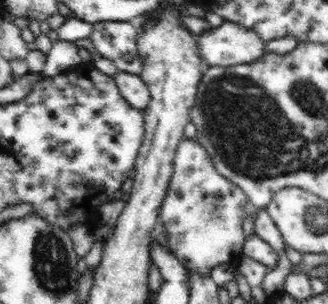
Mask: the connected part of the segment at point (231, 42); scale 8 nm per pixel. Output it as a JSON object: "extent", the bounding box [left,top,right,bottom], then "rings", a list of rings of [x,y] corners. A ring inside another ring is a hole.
{"extent":[197,20,265,67],"rings":[[[223,20],[221,26],[209,28],[199,35],[197,47],[199,57],[209,67],[226,67],[256,61],[264,54],[265,43],[257,31]]]}

